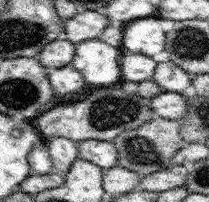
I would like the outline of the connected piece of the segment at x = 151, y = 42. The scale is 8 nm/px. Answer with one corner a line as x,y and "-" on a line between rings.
157,16
138,19
124,25
121,48
152,57
164,49
166,34

